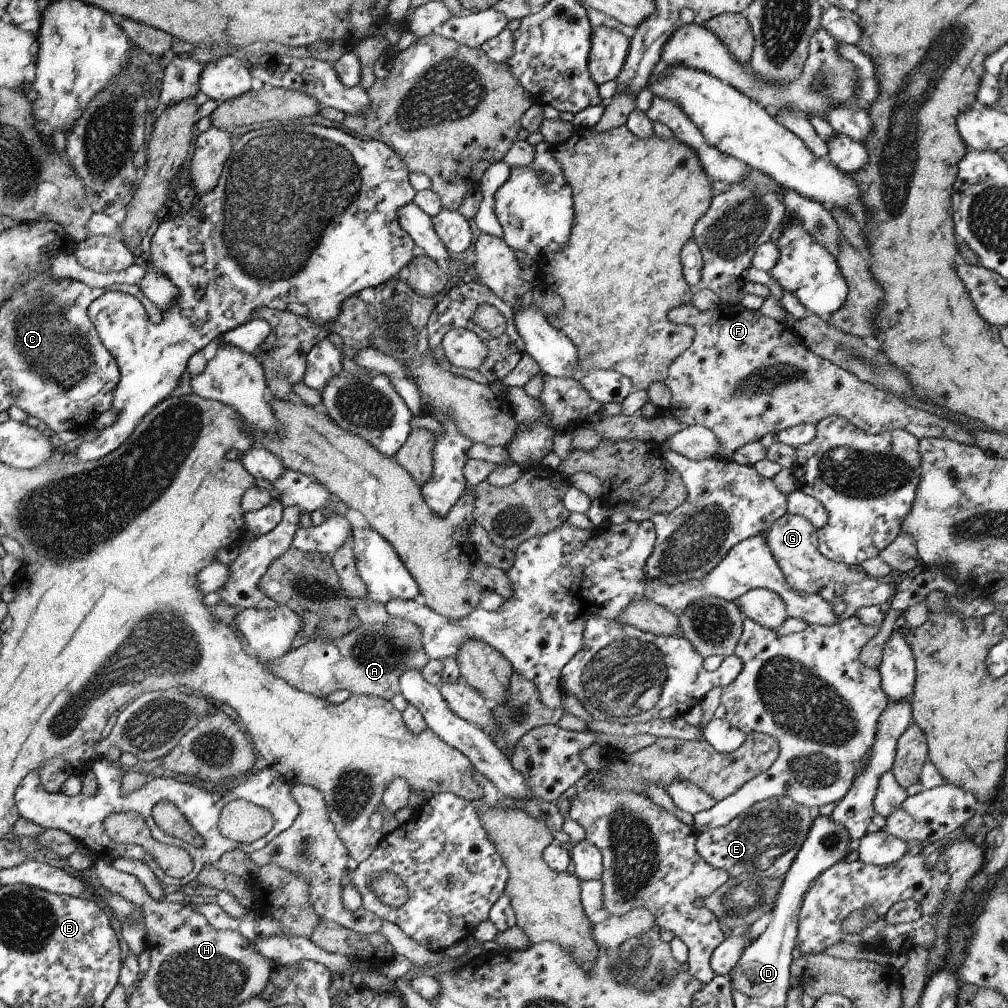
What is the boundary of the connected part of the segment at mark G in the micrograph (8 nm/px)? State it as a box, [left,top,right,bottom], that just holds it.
[767,513,867,594]

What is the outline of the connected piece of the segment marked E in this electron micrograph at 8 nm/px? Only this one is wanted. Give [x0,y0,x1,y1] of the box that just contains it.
[695,796,815,881]

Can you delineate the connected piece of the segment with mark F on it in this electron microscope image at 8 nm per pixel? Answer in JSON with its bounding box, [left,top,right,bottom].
[665,302,974,459]

